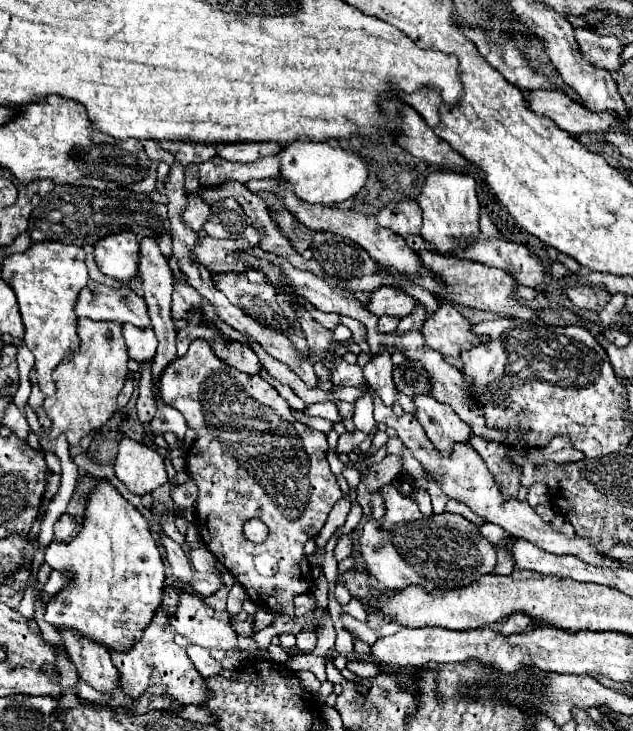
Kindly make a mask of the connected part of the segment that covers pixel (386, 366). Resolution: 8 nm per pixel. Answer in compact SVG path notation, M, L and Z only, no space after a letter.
M377 354L363 366L363 376L373 388L377 388L379 398L391 406L395 404L395 384L393 384L393 362L391 354Z

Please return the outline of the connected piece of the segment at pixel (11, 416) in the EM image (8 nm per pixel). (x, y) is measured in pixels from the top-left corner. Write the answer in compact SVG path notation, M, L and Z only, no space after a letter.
M17 406L9 408L9 412L5 414L5 426L9 426L23 442L27 442L27 436L29 436L29 424L27 424L27 418L19 412Z

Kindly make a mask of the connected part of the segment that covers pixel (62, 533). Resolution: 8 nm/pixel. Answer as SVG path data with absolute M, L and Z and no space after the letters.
M63 514L63 516L59 518L59 522L55 524L55 540L59 540L59 542L69 542L75 526L77 526L77 520L75 520L73 516L69 516L69 514Z

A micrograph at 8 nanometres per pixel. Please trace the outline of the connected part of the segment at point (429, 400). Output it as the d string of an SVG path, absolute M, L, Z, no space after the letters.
M415 394L415 416L425 428L429 440L437 444L437 450L449 452L453 442L465 442L471 434L471 428L459 420L459 416L449 408L449 404L437 402L433 396Z

